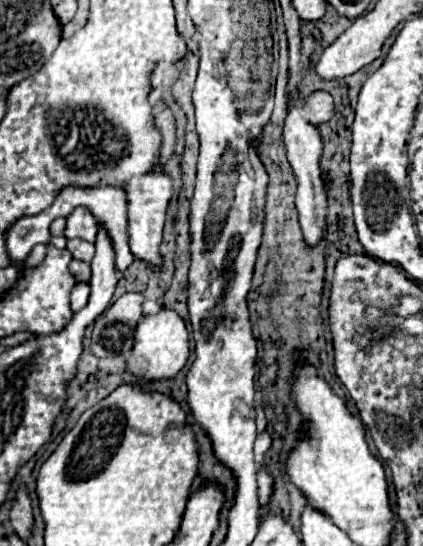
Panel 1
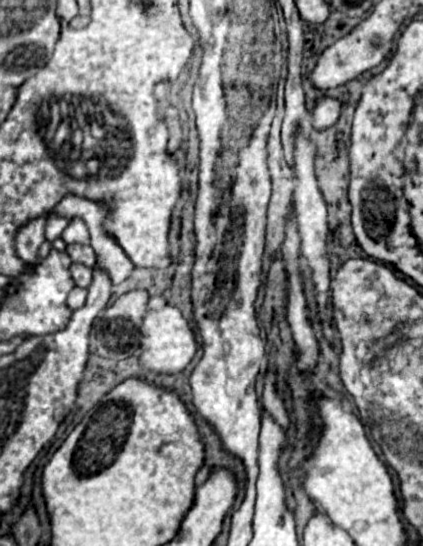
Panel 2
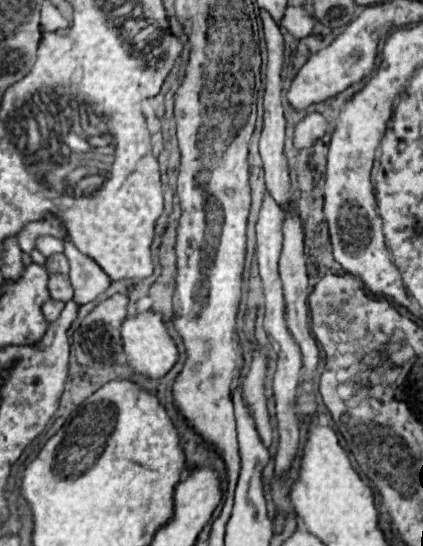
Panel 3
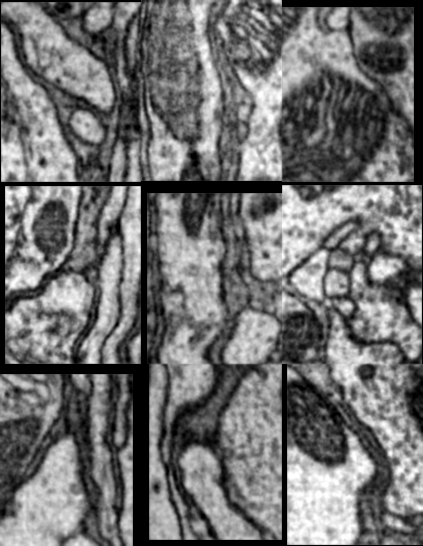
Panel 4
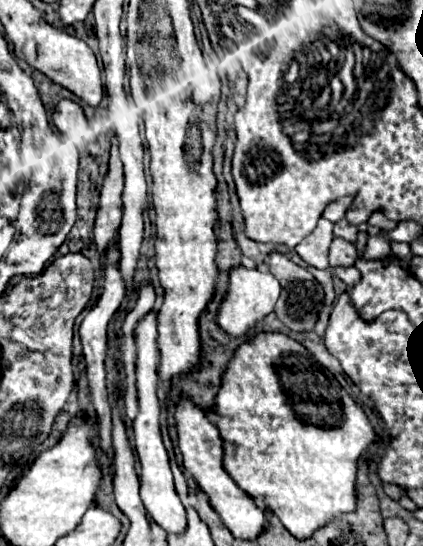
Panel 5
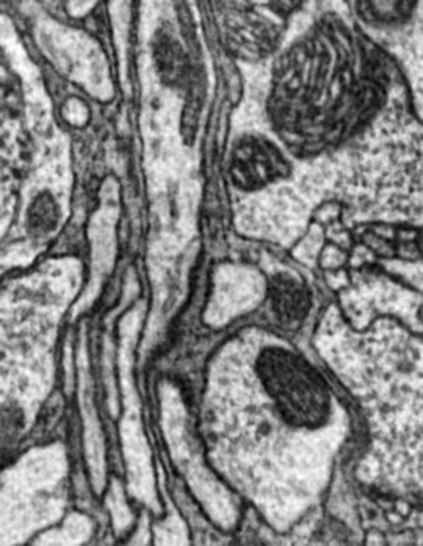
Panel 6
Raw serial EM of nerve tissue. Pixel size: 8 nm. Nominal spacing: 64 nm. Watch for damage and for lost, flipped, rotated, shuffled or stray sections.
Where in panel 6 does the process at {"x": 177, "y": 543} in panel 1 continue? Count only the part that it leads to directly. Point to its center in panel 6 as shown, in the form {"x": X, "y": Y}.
{"x": 179, "y": 427}

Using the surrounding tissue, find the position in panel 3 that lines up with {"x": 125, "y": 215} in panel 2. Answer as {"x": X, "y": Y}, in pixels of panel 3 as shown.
{"x": 103, "y": 224}

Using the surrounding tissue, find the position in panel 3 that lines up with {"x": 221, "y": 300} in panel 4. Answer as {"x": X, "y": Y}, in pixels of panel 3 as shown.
{"x": 183, "y": 299}

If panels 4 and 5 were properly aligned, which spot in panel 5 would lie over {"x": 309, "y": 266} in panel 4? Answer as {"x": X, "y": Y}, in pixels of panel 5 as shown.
{"x": 315, "y": 235}

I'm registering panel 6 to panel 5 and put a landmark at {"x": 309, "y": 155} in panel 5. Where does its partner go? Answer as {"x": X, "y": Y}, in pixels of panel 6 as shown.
{"x": 304, "y": 156}

